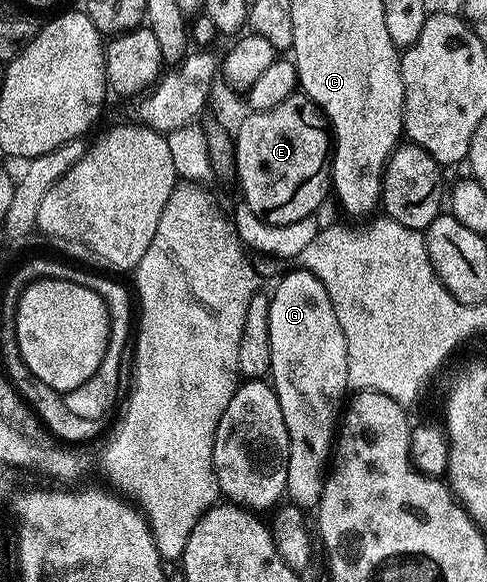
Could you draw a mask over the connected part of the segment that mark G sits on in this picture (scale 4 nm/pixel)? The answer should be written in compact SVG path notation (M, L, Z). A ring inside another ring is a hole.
M301 267L294 269L286 278L283 276L277 282L279 285L275 287L274 293L269 294L268 331L272 339L269 380L280 399L284 427L288 427L290 462L285 496L299 509L310 511L317 506L318 496L322 494L322 483L326 480L327 465L331 460L332 446L336 441L340 406L348 393L348 345L344 343L344 333L340 331L340 323L336 323L332 301L328 299L328 291L324 291L324 285L320 283L320 279L316 279L316 275L312 275Z

